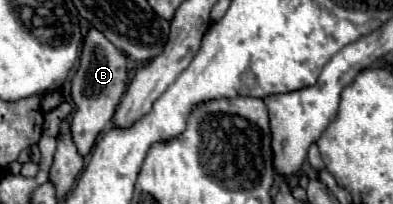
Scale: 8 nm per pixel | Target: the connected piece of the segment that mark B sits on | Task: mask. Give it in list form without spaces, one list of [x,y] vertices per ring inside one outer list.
[[[89,27],[83,39],[79,69],[71,79],[71,99],[77,107],[71,117],[71,133],[81,155],[87,155],[91,151],[97,135],[111,123],[119,99],[125,93],[127,81],[127,57],[123,51],[119,51],[99,29]]]

